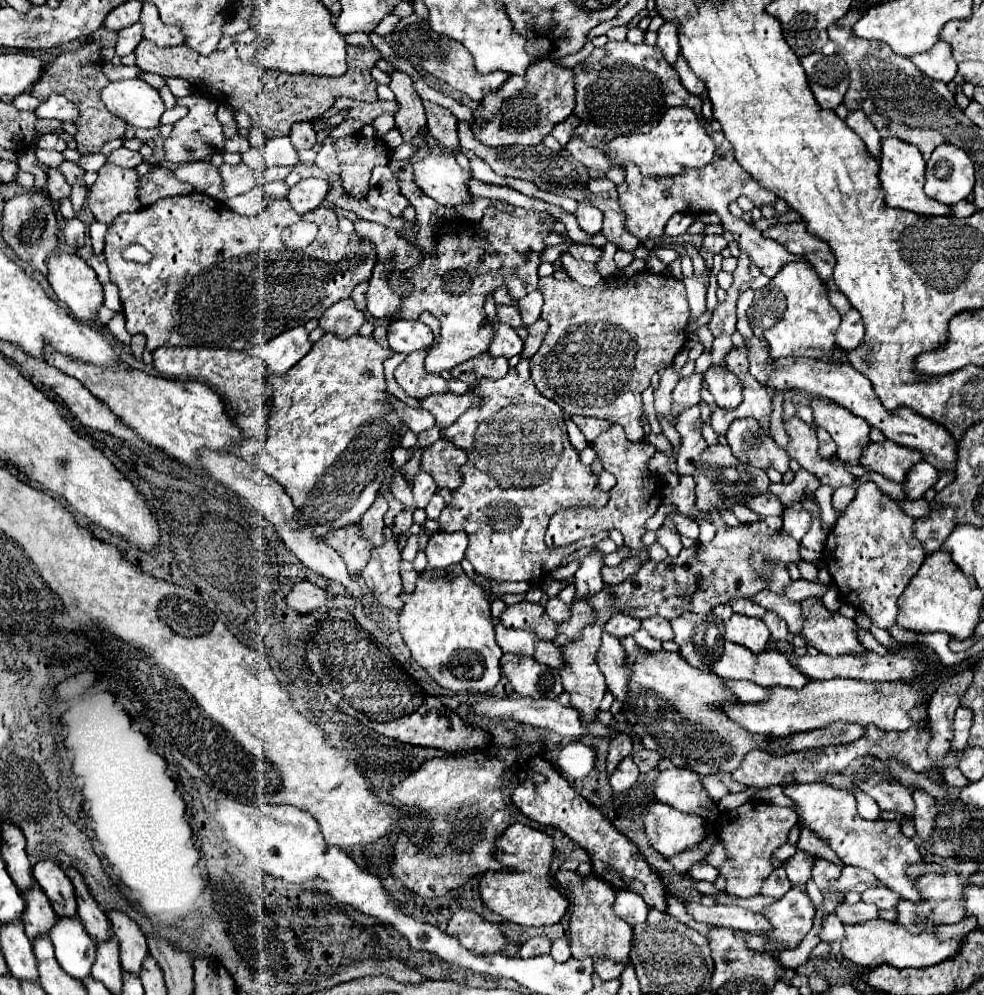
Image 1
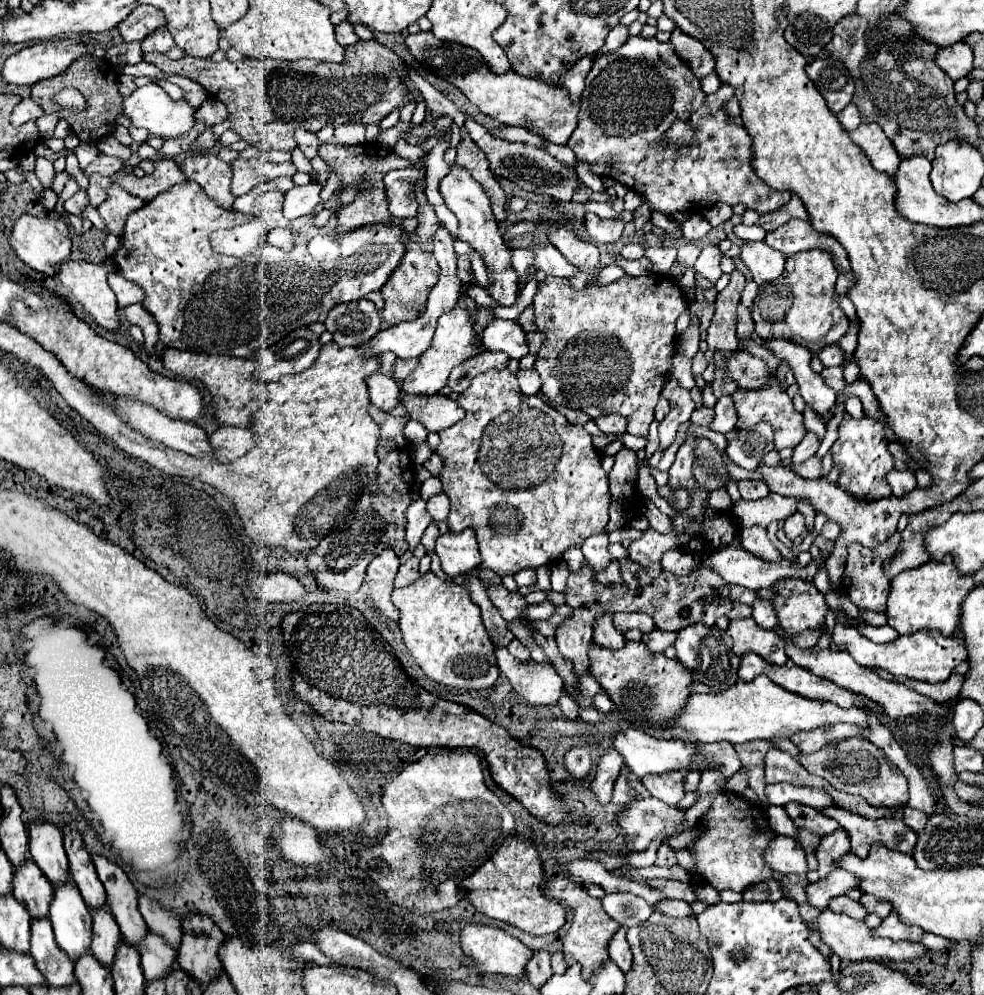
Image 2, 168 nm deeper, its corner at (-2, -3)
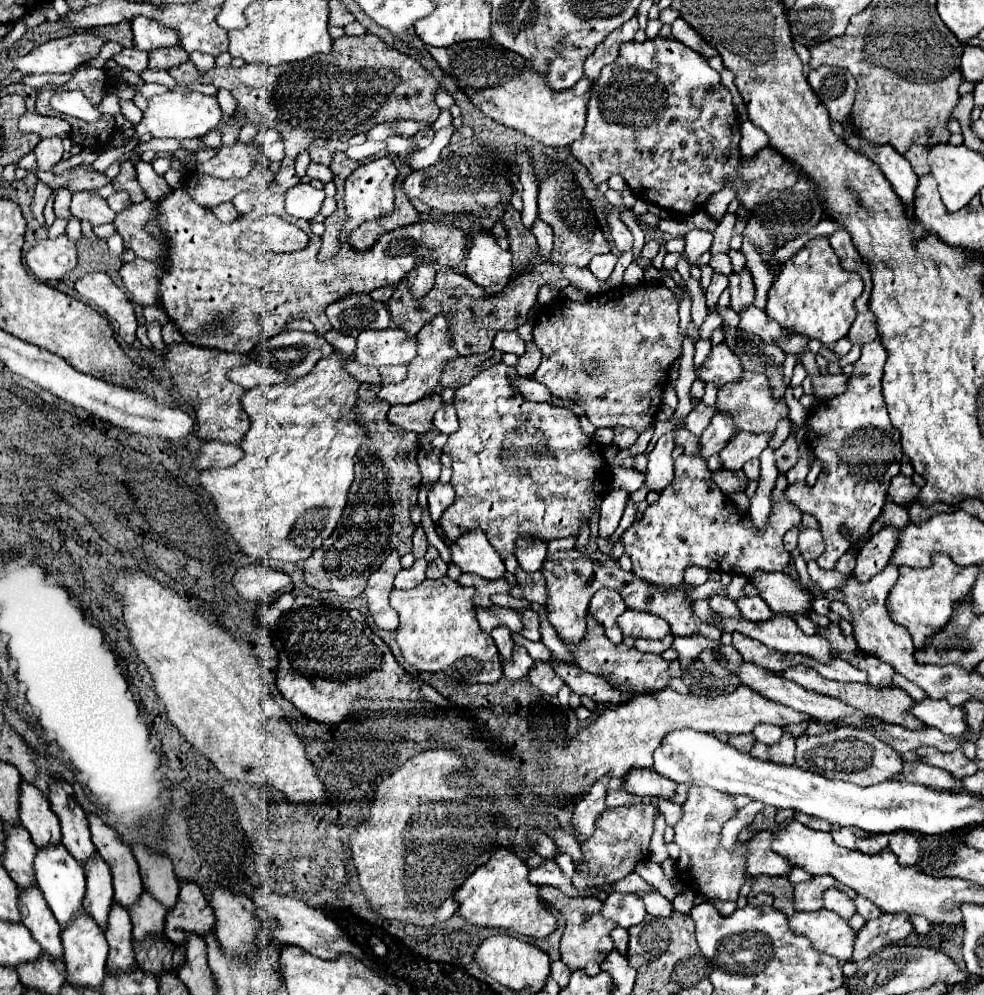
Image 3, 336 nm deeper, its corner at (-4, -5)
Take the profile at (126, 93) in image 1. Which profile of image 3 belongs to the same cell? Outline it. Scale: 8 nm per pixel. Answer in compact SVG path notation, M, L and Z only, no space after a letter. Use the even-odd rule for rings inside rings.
M168 90L160 96L154 96L148 102L148 110L144 112L142 122L136 126L136 138L140 138L144 132L150 132L154 138L202 138L210 130L214 130L222 122L224 114L216 102L216 96L206 96L200 92L180 94L174 90Z

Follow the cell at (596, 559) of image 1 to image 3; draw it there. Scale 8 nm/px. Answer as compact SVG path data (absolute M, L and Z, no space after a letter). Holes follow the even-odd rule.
M614 488L614 490L606 490L602 506L600 506L600 536L602 538L610 538L612 532L618 528L618 522L624 514L626 502L628 502L630 492L622 490L622 488Z

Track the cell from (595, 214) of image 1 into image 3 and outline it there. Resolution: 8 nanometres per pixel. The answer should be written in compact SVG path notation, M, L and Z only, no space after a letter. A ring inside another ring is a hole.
M612 206L610 208L610 240L614 242L614 246L620 250L620 252L626 252L632 248L632 232L628 230L628 226L620 220L618 212L622 208L618 206Z

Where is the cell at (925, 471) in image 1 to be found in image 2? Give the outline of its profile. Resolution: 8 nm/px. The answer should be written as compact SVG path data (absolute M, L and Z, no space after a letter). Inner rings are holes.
M892 470L888 472L888 484L892 486L894 496L906 496L916 488L914 470Z

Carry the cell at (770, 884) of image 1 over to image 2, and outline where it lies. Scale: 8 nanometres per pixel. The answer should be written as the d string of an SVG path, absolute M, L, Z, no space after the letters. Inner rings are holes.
M756 884L756 886L752 886L752 888L748 888L746 892L744 892L744 900L748 900L748 902L760 902L760 900L780 900L782 898L782 894L760 894L760 884Z

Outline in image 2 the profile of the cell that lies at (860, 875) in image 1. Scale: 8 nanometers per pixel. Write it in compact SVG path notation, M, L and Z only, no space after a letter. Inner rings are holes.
M832 870L832 874L828 874L826 878L820 878L814 884L806 886L806 894L808 894L808 902L814 908L824 910L828 906L828 902L836 896L846 894L852 888L860 886L860 878L848 870Z

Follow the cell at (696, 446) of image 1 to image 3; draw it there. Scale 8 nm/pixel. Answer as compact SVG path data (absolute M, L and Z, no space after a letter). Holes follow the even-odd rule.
M788 436L776 450L778 480L772 490L772 512L764 532L758 532L748 514L738 514L734 502L722 494L722 490L710 480L710 470L700 456L682 454L674 460L674 480L660 494L660 500L646 508L640 522L634 522L622 536L624 554L632 560L632 572L652 584L680 586L684 582L684 570L688 566L700 566L712 572L744 574L752 576L756 570L786 570L790 554L782 546L782 536L788 528L800 524L802 512L786 498L786 472L798 462L798 442Z

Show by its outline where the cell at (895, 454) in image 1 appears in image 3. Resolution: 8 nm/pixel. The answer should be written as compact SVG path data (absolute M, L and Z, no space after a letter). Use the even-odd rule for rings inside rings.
M880 340L864 344L862 356L854 362L854 372L848 378L846 392L840 396L830 396L830 398L822 400L816 408L810 410L810 414L806 418L804 446L810 448L812 454L822 462L822 470L820 470L820 476L814 486L808 486L808 484L804 484L802 488L790 486L786 490L786 496L802 512L812 514L820 522L820 532L826 542L826 550L818 558L818 564L824 570L834 570L836 560L852 548L854 540L858 540L860 536L864 536L870 530L872 522L882 512L882 504L886 502L886 492L888 492L890 480L896 474L900 474L900 464L902 464L902 456L904 456L902 448L900 448L900 436L888 418L888 410L886 410L884 398L880 392L880 378L882 378L882 368L884 368L886 358L888 358L888 354ZM842 526L846 526L850 530L848 536L842 534Z

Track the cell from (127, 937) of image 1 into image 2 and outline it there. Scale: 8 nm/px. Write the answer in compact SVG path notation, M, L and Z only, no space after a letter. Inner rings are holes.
M94 854L92 860L98 878L106 888L106 904L120 926L124 942L130 944L132 948L140 948L148 928L144 926L144 918L138 912L138 894L132 882L128 880L120 866L108 862L106 858Z

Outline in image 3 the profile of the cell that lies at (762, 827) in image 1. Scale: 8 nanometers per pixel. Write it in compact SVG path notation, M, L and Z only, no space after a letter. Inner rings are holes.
M690 788L688 798L682 804L682 818L674 826L674 842L680 846L680 856L676 866L680 876L688 878L688 882L706 898L718 900L736 900L740 886L744 884L744 856L742 848L734 848L732 852L720 846L720 830L722 824L736 816L734 796L726 796L714 788Z

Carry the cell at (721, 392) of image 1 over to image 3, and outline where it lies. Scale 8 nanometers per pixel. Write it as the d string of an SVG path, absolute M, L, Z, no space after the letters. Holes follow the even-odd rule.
M716 412L710 426L700 434L700 456L708 460L710 456L718 454L730 440L732 436L732 422L730 416L724 412Z

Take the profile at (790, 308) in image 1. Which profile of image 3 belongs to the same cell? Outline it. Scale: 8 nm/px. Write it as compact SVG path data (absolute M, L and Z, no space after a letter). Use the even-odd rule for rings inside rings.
M820 236L784 262L782 272L768 292L766 314L782 328L794 328L796 334L806 334L808 338L820 340L824 346L834 346L850 330L856 318L854 300L862 290L862 278L856 272L844 270L828 238Z

